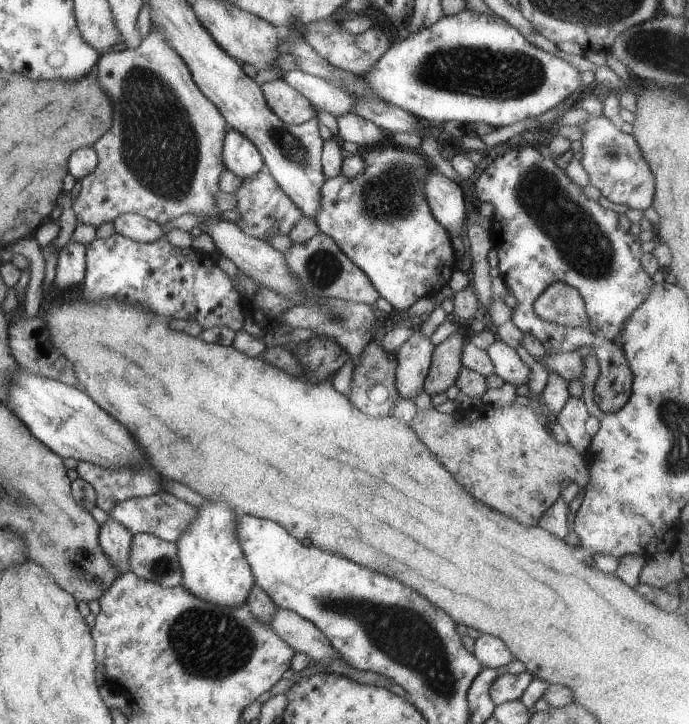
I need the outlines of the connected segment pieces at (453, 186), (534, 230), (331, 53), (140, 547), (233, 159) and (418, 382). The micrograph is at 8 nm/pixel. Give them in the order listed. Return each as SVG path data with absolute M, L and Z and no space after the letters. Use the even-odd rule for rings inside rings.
M430 169L423 189L432 214L443 230L451 237L460 237L468 210L458 183Z
M532 146L514 147L498 154L480 174L473 185L477 203L491 202L494 215L490 219L490 236L498 253L501 277L514 295L517 305L512 321L524 334L532 334L542 342L548 354L578 351L582 346L591 346L596 352L599 375L594 387L594 402L605 412L613 413L630 398L633 374L622 350L620 332L625 320L650 294L653 278L643 271L641 256L645 253L638 236L630 233L631 222L625 214L606 209L598 201L584 195L582 187L574 183L553 158L542 156ZM554 283L574 287L582 295L590 320L587 328L566 328L550 324L539 317L532 308L534 301Z
M326 19L313 21L305 25L299 31L302 37L311 44L316 52L319 52L326 60L329 60L335 67L353 72L363 77L370 72L370 69L380 60L380 57L390 48L388 36L382 30L370 28L365 32L351 34L339 27L339 23Z
M148 533L133 535L129 571L138 578L172 588L181 584L177 544Z
M228 129L226 136L223 136L221 159L226 169L243 180L258 174L265 166L256 146L241 132L234 129Z
M416 327L413 329L410 340L397 350L395 356L397 362L395 383L400 397L415 401L418 393L423 390L423 384L428 376L431 365L433 348L434 346L430 338L424 337L420 327Z

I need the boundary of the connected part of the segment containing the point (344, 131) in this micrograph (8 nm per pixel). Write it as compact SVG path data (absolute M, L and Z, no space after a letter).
M348 111L337 118L337 138L350 141L360 148L379 147L385 140L384 132L373 122L362 118L354 111Z

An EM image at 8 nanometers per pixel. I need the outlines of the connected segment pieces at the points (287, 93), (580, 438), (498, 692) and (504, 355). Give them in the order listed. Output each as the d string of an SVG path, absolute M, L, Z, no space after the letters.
M282 78L264 82L260 90L270 110L286 124L299 125L317 116L313 104Z
M570 397L562 410L554 415L556 422L564 428L570 446L585 454L591 444L591 436L586 432L585 422L590 416L588 407L582 398Z
M529 672L504 673L490 687L489 693L495 706L508 701L521 700L524 691L535 678Z
M494 341L487 353L492 359L494 373L500 376L504 383L512 383L515 387L527 383L531 369L522 362L516 349L510 348L502 341Z

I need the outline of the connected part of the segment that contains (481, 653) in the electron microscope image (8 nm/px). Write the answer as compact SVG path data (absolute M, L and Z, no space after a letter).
M481 634L472 652L483 668L502 669L514 660L504 642L492 635Z

